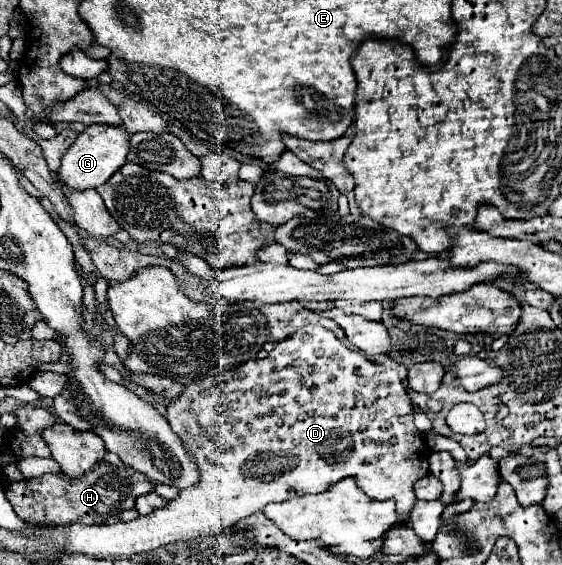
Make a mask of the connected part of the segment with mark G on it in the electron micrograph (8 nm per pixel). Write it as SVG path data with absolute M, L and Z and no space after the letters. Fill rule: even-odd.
M91 125L83 133L77 135L75 143L67 149L57 169L57 183L75 191L95 189L103 185L117 169L127 163L127 147L129 147L129 133L125 127L111 127L111 125Z

